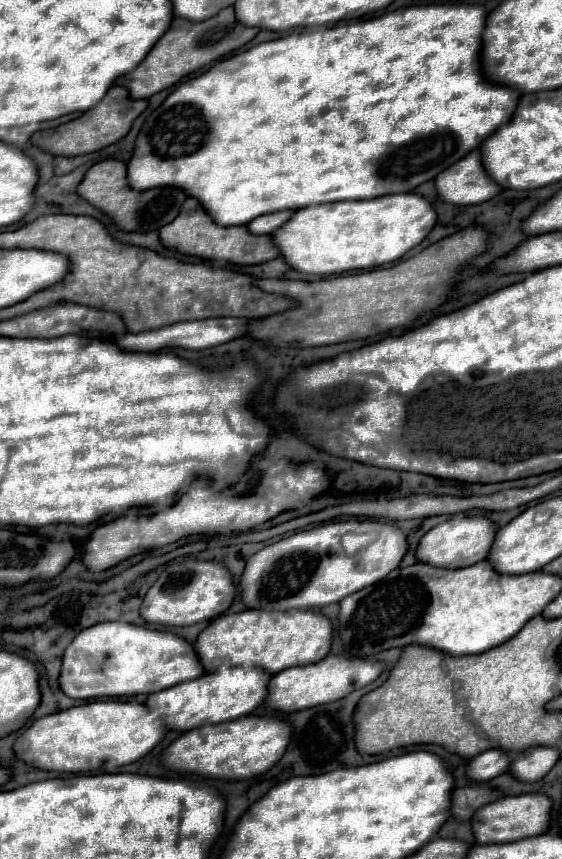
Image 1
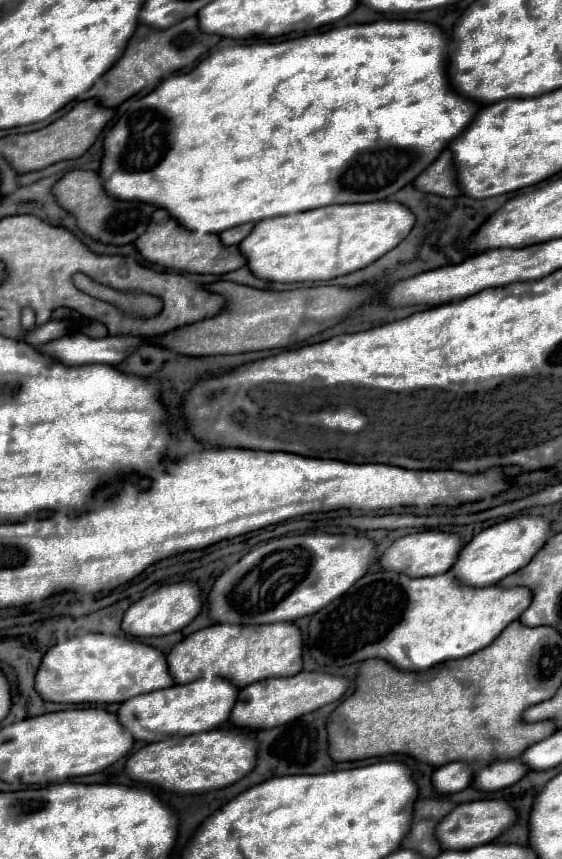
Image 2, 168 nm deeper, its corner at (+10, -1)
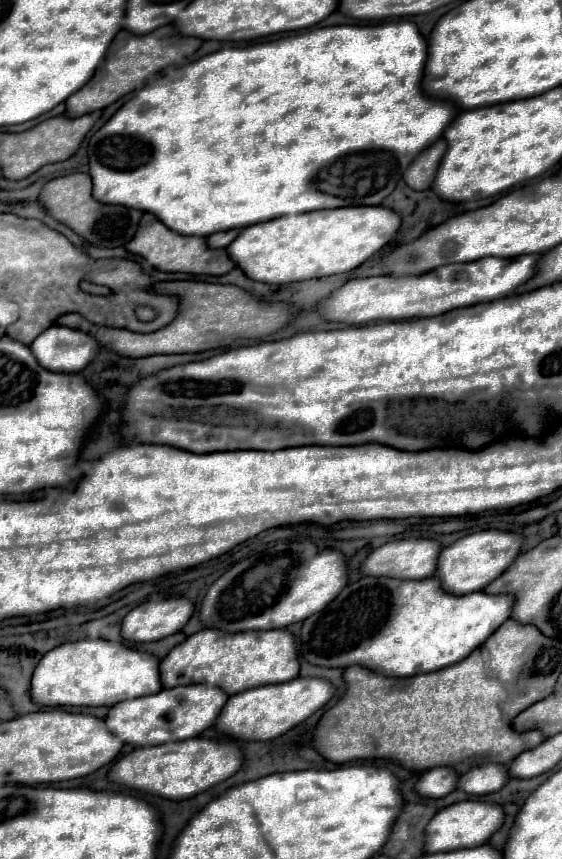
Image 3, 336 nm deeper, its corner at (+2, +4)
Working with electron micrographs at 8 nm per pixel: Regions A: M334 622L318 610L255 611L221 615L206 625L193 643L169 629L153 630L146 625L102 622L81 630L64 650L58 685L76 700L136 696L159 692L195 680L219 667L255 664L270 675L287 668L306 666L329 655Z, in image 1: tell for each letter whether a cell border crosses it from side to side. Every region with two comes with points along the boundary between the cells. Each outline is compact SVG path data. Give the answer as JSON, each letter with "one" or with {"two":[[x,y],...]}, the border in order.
{"A":{"two":[[193,643],[195,655],[205,672]]}}

